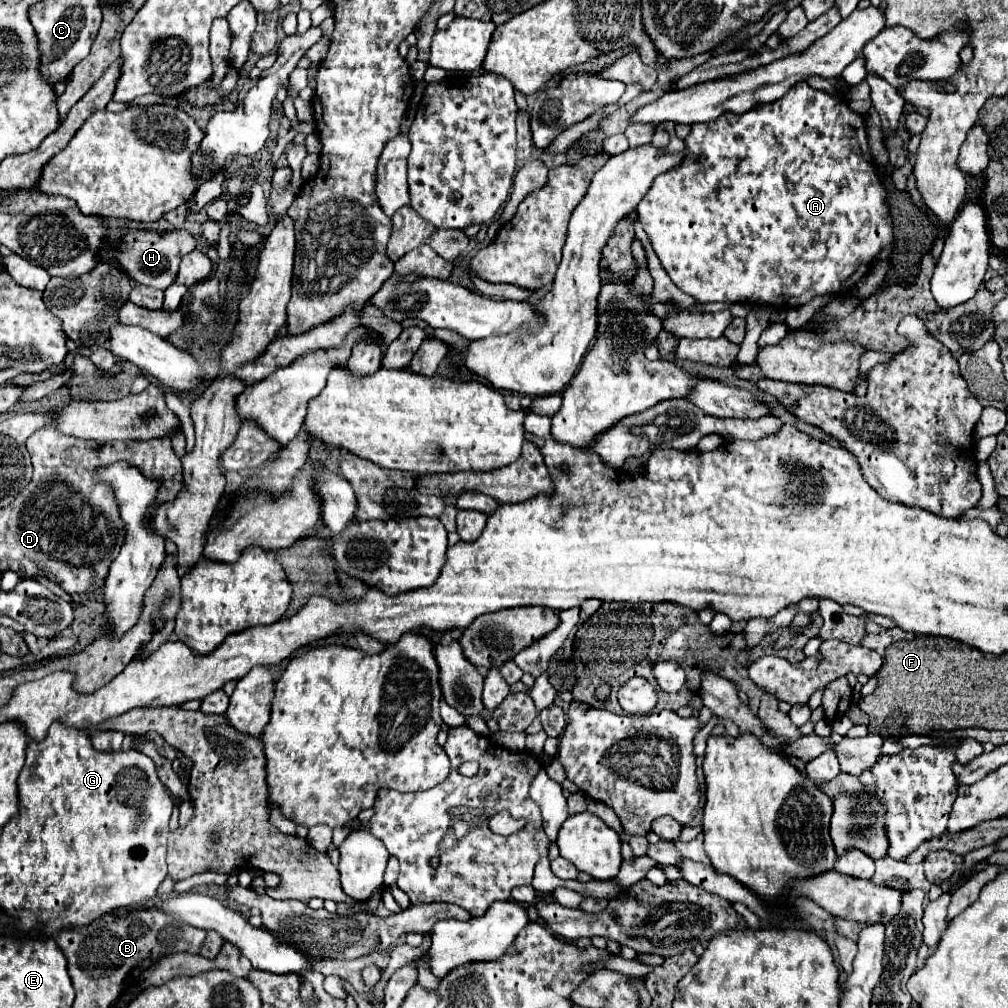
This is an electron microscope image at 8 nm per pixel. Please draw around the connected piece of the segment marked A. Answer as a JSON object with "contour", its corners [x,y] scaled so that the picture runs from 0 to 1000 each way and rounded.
{"contour":[[[794,80],[792,84],[788,84],[786,90],[782,90],[772,100],[764,104],[752,104],[752,108],[744,108],[744,112],[738,112],[736,116],[720,112],[720,116],[712,116],[712,120],[687,124],[687,130],[679,142],[681,142],[681,154],[677,162],[649,178],[647,186],[635,199],[631,211],[637,219],[639,229],[643,231],[647,247],[651,249],[653,257],[657,259],[657,265],[663,269],[669,283],[675,285],[679,291],[687,293],[694,301],[722,299],[736,303],[760,303],[768,307],[792,307],[804,301],[808,295],[827,295],[843,289],[863,269],[865,259],[873,253],[873,249],[877,245],[887,243],[885,215],[879,203],[881,189],[871,178],[869,164],[865,160],[861,132],[859,132],[859,118],[857,114],[845,110],[837,98],[821,90],[806,88],[800,80]]]}

